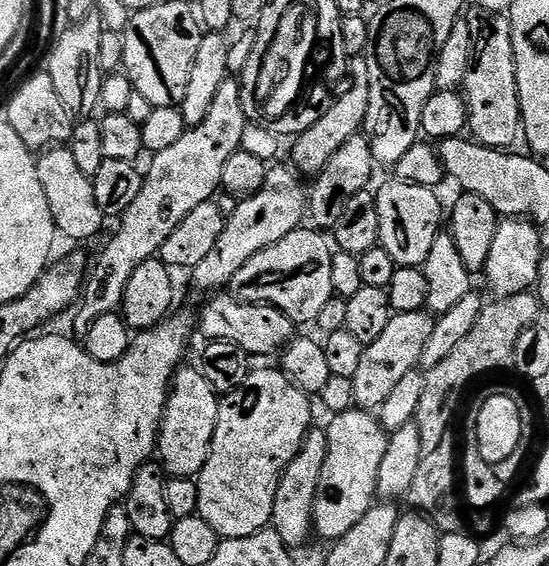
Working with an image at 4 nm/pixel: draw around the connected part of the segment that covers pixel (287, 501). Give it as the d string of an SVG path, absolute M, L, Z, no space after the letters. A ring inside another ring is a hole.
M309 430L299 453L290 461L290 465L282 473L278 481L278 493L274 493L274 513L272 514L271 530L282 537L284 546L297 549L308 538L313 538L312 514L314 513L314 497L318 493L318 480L322 478L322 465L326 465L328 452L327 430Z

